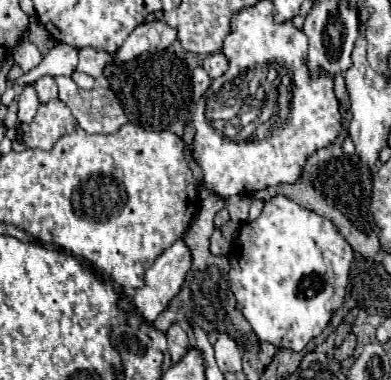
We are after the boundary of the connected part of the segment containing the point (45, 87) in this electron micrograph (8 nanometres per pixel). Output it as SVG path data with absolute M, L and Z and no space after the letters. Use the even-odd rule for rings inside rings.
M44 75L40 77L36 83L34 83L36 91L38 91L38 97L40 97L40 103L46 103L46 101L52 101L54 97L58 97L58 87L56 87L56 81L52 75Z

